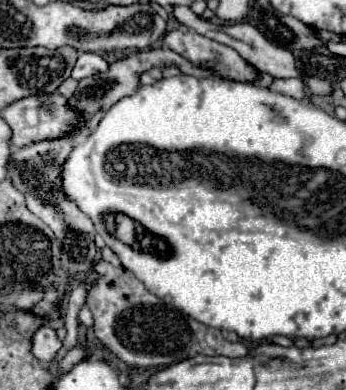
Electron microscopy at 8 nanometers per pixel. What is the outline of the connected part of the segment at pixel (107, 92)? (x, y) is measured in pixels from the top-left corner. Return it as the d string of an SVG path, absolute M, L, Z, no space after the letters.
M165 47L165 49L149 49L149 51L139 51L139 53L133 53L133 55L125 57L125 59L121 59L121 61L111 63L111 67L109 67L107 73L99 73L99 75L81 79L81 81L79 81L79 87L77 87L75 95L73 95L73 99L69 99L69 103L71 103L71 107L77 107L79 111L83 111L83 115L89 119L95 111L99 111L99 109L107 111L107 109L109 109L113 103L117 103L121 97L133 95L133 93L137 91L137 77L139 77L143 71L147 71L147 69L151 69L151 67L163 69L163 67L171 67L171 65L179 67L185 75L215 77L211 71L205 71L205 69L201 69L201 67L191 65L187 59L183 59L181 55L177 55L175 51L171 51L171 49L167 49L167 47Z

